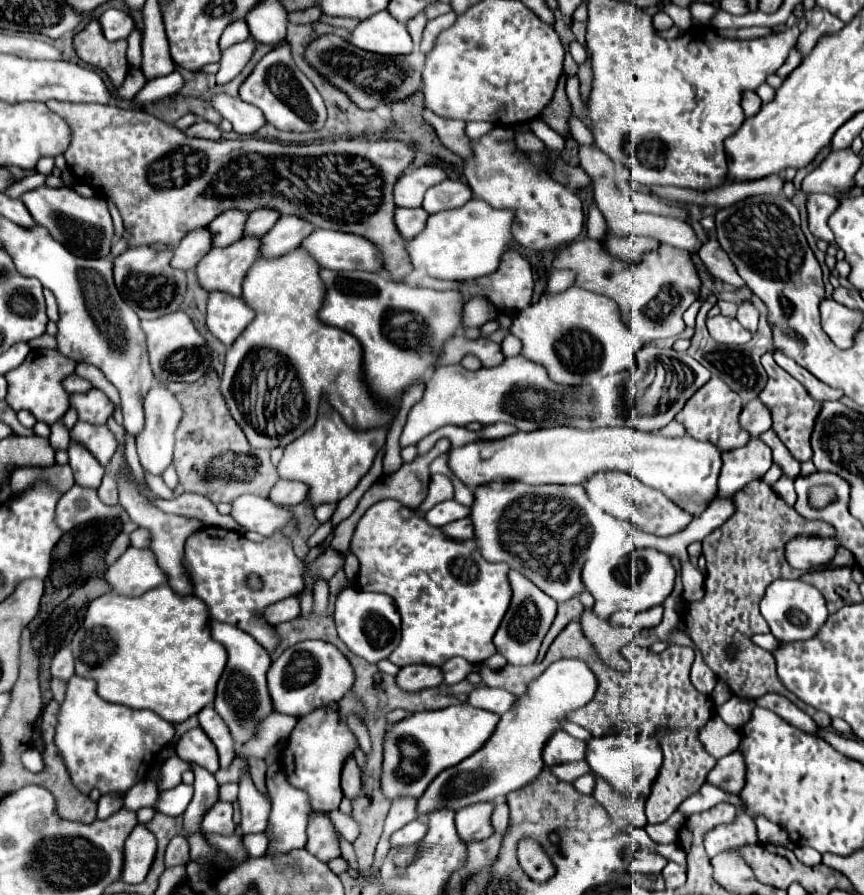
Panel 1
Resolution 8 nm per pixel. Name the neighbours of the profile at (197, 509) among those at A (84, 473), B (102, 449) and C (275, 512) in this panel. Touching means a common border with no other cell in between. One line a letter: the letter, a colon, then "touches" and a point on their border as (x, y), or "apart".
A: apart
B: apart
C: touches (235, 522)

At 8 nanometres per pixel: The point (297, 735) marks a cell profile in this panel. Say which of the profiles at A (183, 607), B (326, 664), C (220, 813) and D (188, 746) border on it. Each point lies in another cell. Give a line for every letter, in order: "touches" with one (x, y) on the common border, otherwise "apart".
A: apart
B: touches (323, 706)
C: apart
D: apart

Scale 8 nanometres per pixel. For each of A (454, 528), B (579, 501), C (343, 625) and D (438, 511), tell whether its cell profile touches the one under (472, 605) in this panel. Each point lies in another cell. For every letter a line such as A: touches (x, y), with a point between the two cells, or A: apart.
A: touches (445, 535)
B: touches (488, 560)
C: touches (395, 606)
D: touches (429, 523)

